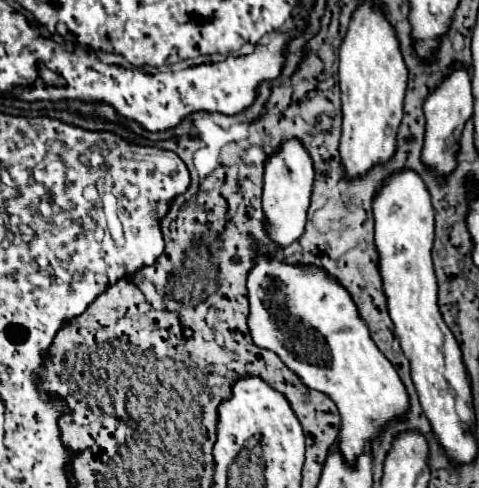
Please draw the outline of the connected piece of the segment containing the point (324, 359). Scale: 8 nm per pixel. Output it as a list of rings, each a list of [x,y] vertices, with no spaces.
[[[256,250],[256,254],[254,254],[254,266],[252,266],[250,272],[248,272],[246,288],[248,288],[248,300],[250,300],[250,312],[248,312],[248,320],[246,320],[246,322],[248,322],[248,330],[250,330],[250,338],[252,338],[254,346],[264,348],[264,350],[272,350],[276,356],[280,356],[280,360],[288,366],[288,370],[292,370],[292,372],[296,372],[296,376],[300,376],[300,380],[302,380],[304,386],[314,388],[314,390],[318,390],[318,392],[326,392],[326,394],[336,402],[338,412],[340,412],[340,416],[342,416],[338,446],[340,446],[344,458],[346,458],[348,462],[354,462],[356,456],[360,456],[362,452],[370,450],[370,440],[382,430],[382,426],[384,426],[388,420],[392,420],[392,418],[396,418],[396,416],[400,416],[400,414],[406,412],[406,408],[408,408],[408,394],[406,394],[406,388],[404,388],[404,384],[400,382],[400,376],[396,374],[394,366],[386,360],[386,356],[378,350],[376,342],[372,340],[370,330],[368,330],[366,322],[362,320],[360,312],[356,312],[356,302],[352,300],[350,292],[348,292],[342,284],[336,284],[336,280],[332,280],[332,276],[328,276],[328,272],[324,272],[324,268],[316,268],[316,264],[288,264],[288,262],[284,262],[282,258],[278,258],[276,254],[262,254],[262,252],[258,252],[258,250]]]

